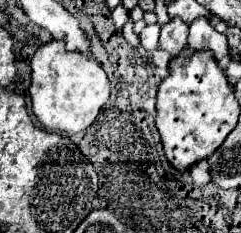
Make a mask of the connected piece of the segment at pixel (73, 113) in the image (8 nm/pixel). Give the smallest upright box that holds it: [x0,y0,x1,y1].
[31,40,109,132]

